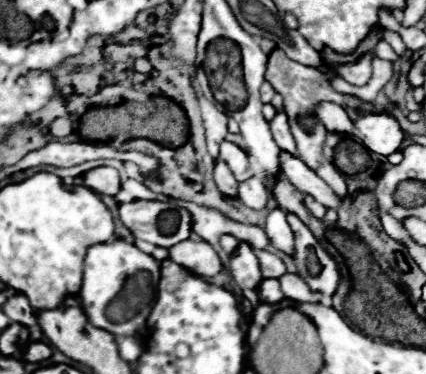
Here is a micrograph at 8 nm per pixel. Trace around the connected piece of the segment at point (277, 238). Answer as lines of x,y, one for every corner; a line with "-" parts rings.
274,209
268,219
266,219
266,235
270,239
270,243
278,249
284,251
286,255
294,255
294,235
292,229
286,221
286,213
280,209

